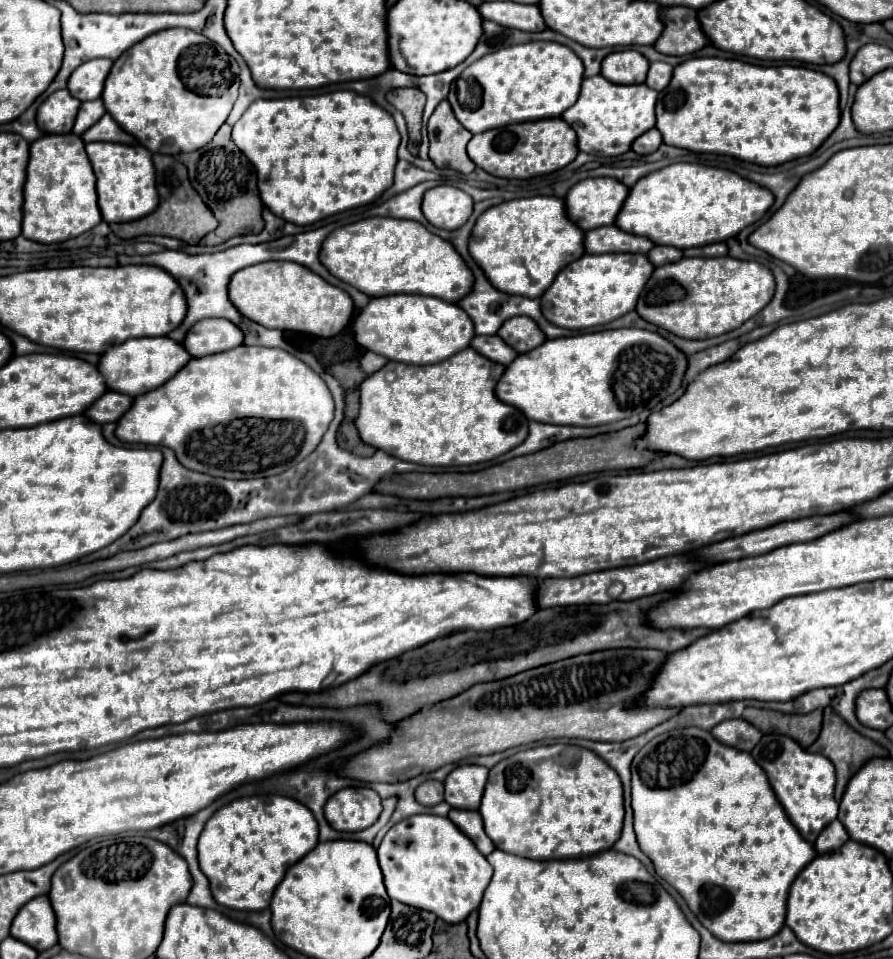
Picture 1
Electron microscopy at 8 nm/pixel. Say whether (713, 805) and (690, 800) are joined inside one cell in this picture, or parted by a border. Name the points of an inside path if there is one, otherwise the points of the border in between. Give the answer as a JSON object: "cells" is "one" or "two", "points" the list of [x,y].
{"cells":"one","points":[[700,803]]}

